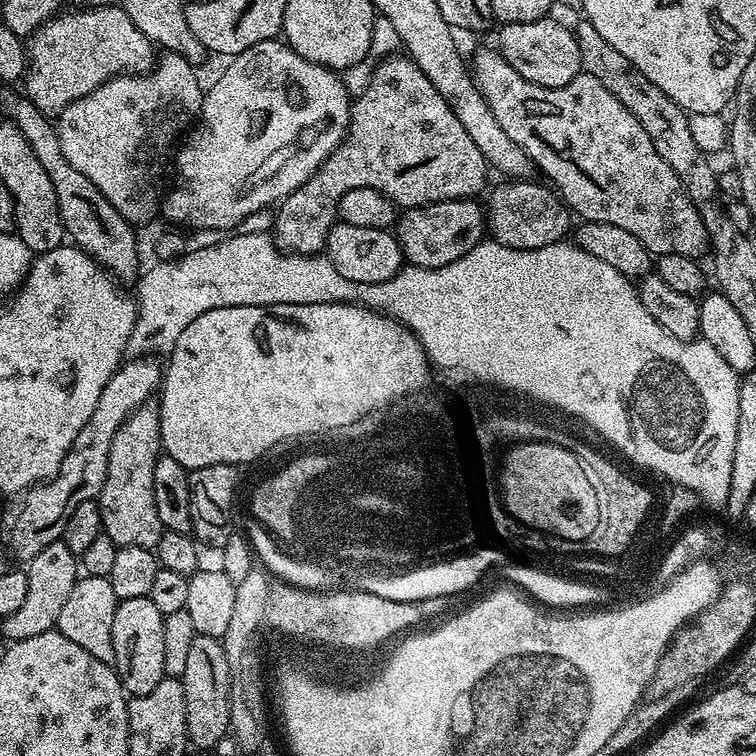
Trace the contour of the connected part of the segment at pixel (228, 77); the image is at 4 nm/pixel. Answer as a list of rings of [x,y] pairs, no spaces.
[[[277,38],[258,42],[258,46],[250,46],[250,50],[231,57],[225,64],[228,65],[225,66],[224,73],[212,85],[207,85],[204,93],[204,105],[200,107],[198,123],[195,125],[195,128],[197,127],[196,133],[193,134],[192,141],[181,152],[179,149],[175,153],[176,185],[173,188],[171,185],[167,189],[162,201],[163,219],[166,218],[172,223],[169,225],[179,226],[184,230],[195,230],[197,228],[205,228],[206,230],[239,229],[240,223],[250,214],[269,206],[279,205],[287,200],[291,192],[298,190],[298,186],[302,186],[302,182],[306,182],[320,169],[322,162],[326,162],[329,154],[344,141],[344,135],[348,133],[348,118],[352,115],[352,100],[344,85],[343,75],[339,71],[326,66],[318,66],[314,62],[302,58],[302,54],[298,54],[292,48],[289,48],[283,39]]]

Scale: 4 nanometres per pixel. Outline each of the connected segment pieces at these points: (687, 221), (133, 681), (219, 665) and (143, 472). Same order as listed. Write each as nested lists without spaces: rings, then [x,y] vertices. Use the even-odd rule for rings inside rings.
[[[495,47],[482,49],[473,60],[471,57],[470,70],[480,92],[488,99],[494,118],[498,118],[498,126],[526,150],[538,172],[545,176],[541,177],[581,221],[610,222],[610,226],[627,230],[653,257],[686,254],[700,258],[703,252],[705,255],[709,251],[706,226],[699,210],[692,205],[692,199],[681,188],[678,174],[674,174],[658,150],[654,150],[654,142],[650,142],[650,134],[642,130],[642,122],[638,122],[638,118],[634,118],[634,114],[630,114],[630,110],[626,110],[602,82],[598,82],[598,78],[581,71],[566,86],[538,86],[522,78],[522,74],[518,74]]]
[[[148,596],[119,601],[114,610],[114,667],[116,677],[129,697],[150,694],[158,682],[165,680],[164,616]]]
[[[196,636],[190,646],[189,658],[186,661],[186,670],[180,677],[183,693],[186,697],[186,724],[189,743],[195,748],[215,749],[217,742],[227,737],[229,733],[229,672],[226,654],[221,641],[214,636]]]
[[[149,402],[133,410],[118,430],[118,434],[114,434],[114,442],[110,444],[110,462],[106,466],[106,482],[98,497],[104,523],[103,535],[109,536],[121,548],[142,546],[155,549],[156,543],[160,541],[160,535],[166,530],[158,518],[158,506],[154,506],[154,470],[156,459],[161,455],[160,409],[155,403]]]

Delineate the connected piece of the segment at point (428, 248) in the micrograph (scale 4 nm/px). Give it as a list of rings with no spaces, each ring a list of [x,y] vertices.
[[[479,199],[439,200],[433,204],[423,204],[417,208],[406,208],[399,213],[394,225],[394,235],[402,250],[405,261],[413,268],[441,268],[458,262],[462,254],[470,254],[486,236],[486,208]]]

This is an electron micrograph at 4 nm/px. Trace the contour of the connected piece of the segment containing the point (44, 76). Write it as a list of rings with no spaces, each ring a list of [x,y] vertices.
[[[104,4],[93,12],[68,12],[57,14],[46,21],[40,28],[31,34],[26,44],[28,50],[28,71],[22,81],[22,87],[26,91],[26,99],[38,110],[42,110],[49,118],[59,117],[66,106],[72,102],[78,102],[78,98],[86,98],[98,86],[102,86],[108,80],[125,74],[143,74],[152,67],[154,63],[154,45],[131,21],[129,14],[123,6],[116,8],[112,4]]]

